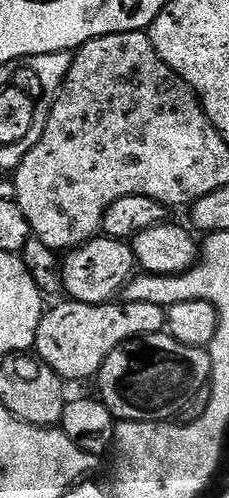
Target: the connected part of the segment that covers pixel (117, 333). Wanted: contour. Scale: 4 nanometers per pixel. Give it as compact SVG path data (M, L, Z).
M133 298L126 304L110 302L108 304L79 304L64 302L58 308L51 307L44 313L39 322L35 352L47 366L51 366L62 381L85 380L88 376L96 377L100 373L103 362L121 344L135 340L139 336L150 336L156 332L165 332L167 328L167 312L162 305L144 298Z

